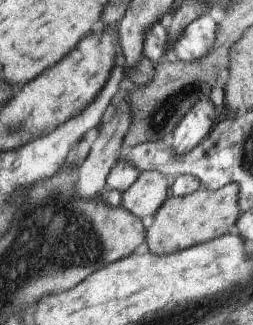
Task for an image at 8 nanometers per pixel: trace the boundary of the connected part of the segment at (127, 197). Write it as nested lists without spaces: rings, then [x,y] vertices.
[[[141,171],[137,179],[121,194],[120,207],[137,219],[153,215],[167,194],[167,180],[159,171]]]

